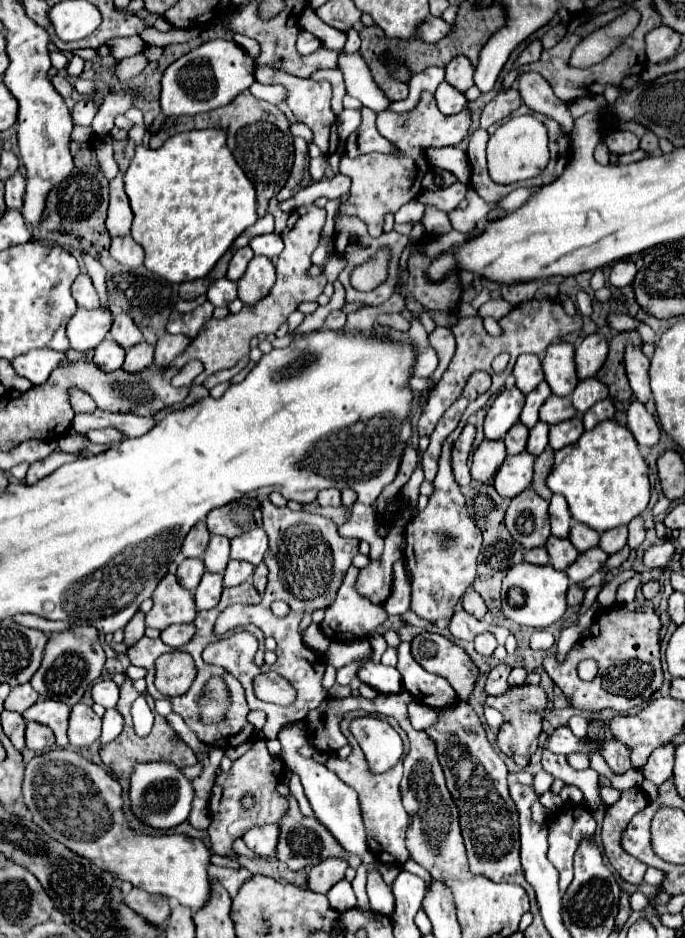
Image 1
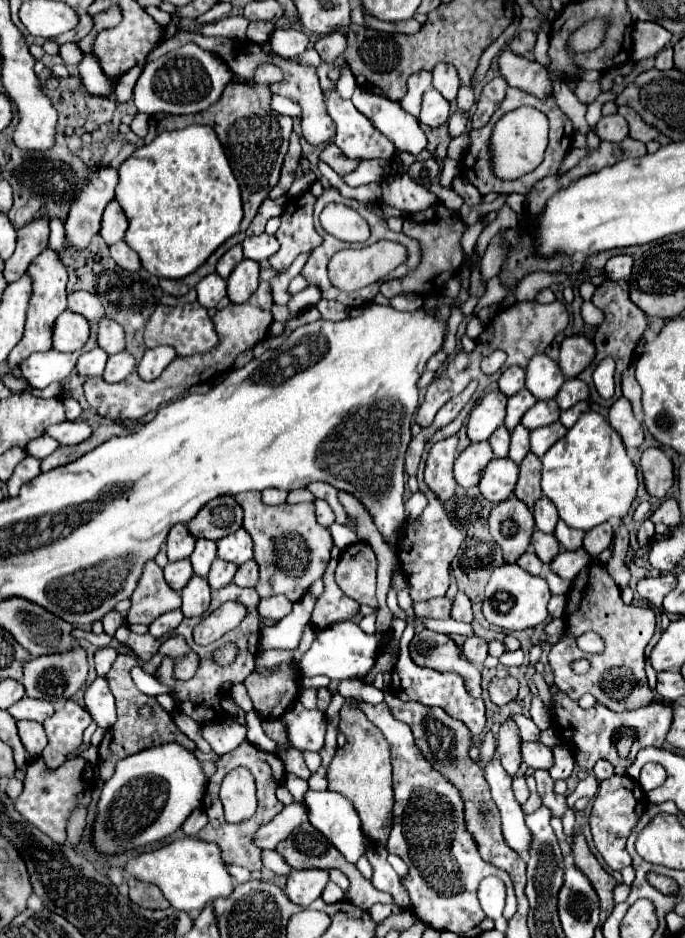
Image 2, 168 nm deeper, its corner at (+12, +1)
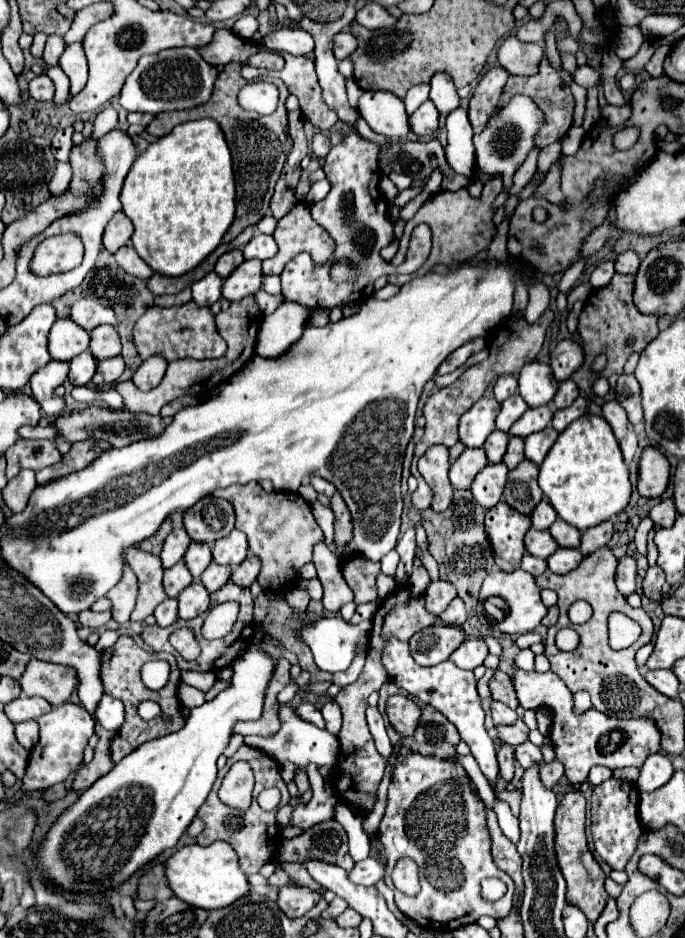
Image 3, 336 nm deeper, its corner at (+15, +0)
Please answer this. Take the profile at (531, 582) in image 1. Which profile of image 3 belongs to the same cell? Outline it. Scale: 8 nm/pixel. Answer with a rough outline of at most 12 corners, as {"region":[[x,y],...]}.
{"region":[[524,570],[490,572],[478,620],[502,634],[532,632],[548,608]]}

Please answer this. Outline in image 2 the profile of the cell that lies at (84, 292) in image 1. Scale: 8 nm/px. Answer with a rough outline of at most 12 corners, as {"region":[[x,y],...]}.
{"region":[[89,291],[69,295],[69,311],[89,323],[105,317],[101,301]]}

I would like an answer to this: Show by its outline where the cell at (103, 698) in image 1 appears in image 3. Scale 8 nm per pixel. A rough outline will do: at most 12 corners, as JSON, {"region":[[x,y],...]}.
{"region":[[104,694],[94,718],[104,730],[124,722],[120,700]]}

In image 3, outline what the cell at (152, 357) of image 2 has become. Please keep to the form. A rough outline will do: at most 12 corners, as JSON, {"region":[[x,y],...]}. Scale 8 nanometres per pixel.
{"region":[[150,356],[134,372],[132,380],[148,392],[164,378],[168,362]]}

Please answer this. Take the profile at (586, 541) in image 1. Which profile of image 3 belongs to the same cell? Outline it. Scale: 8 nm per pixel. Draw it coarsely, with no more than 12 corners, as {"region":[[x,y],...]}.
{"region":[[560,518],[548,532],[562,548],[578,548],[580,532]]}

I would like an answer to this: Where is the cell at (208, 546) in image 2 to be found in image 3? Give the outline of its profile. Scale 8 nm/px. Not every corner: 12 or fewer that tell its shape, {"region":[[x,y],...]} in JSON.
{"region":[[190,542],[184,562],[198,580],[212,562],[210,546]]}

